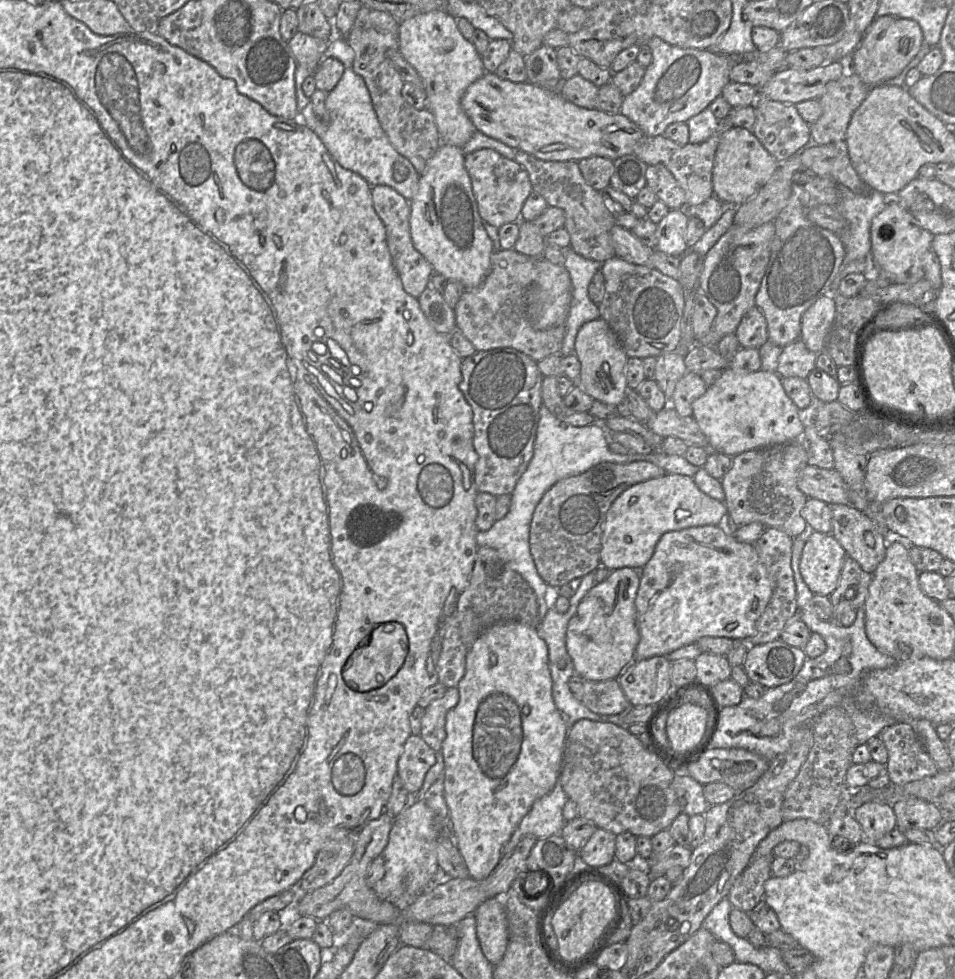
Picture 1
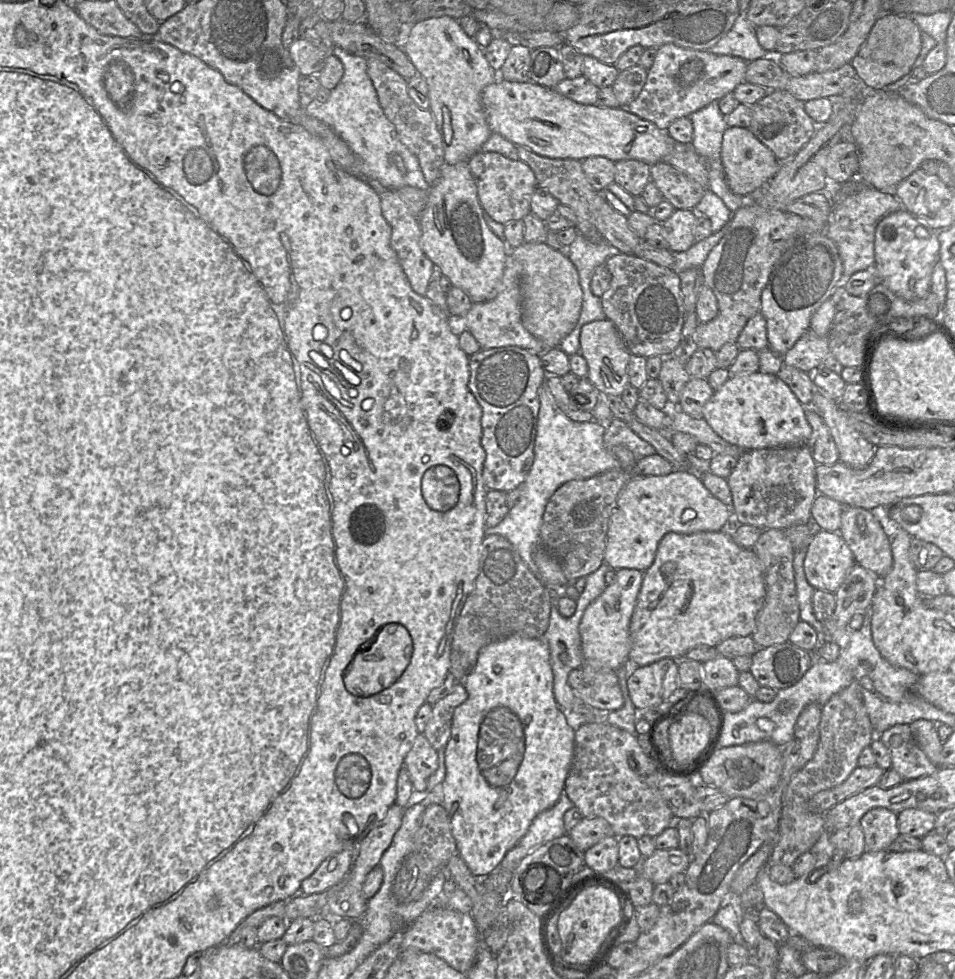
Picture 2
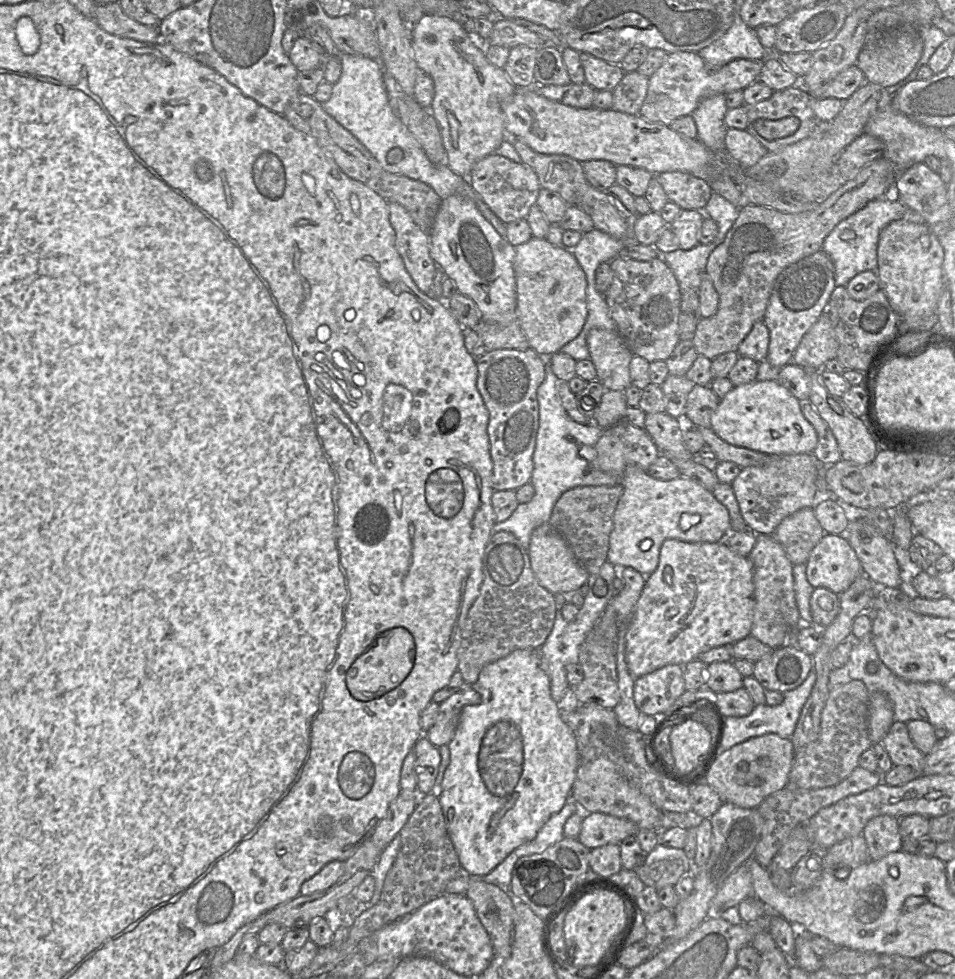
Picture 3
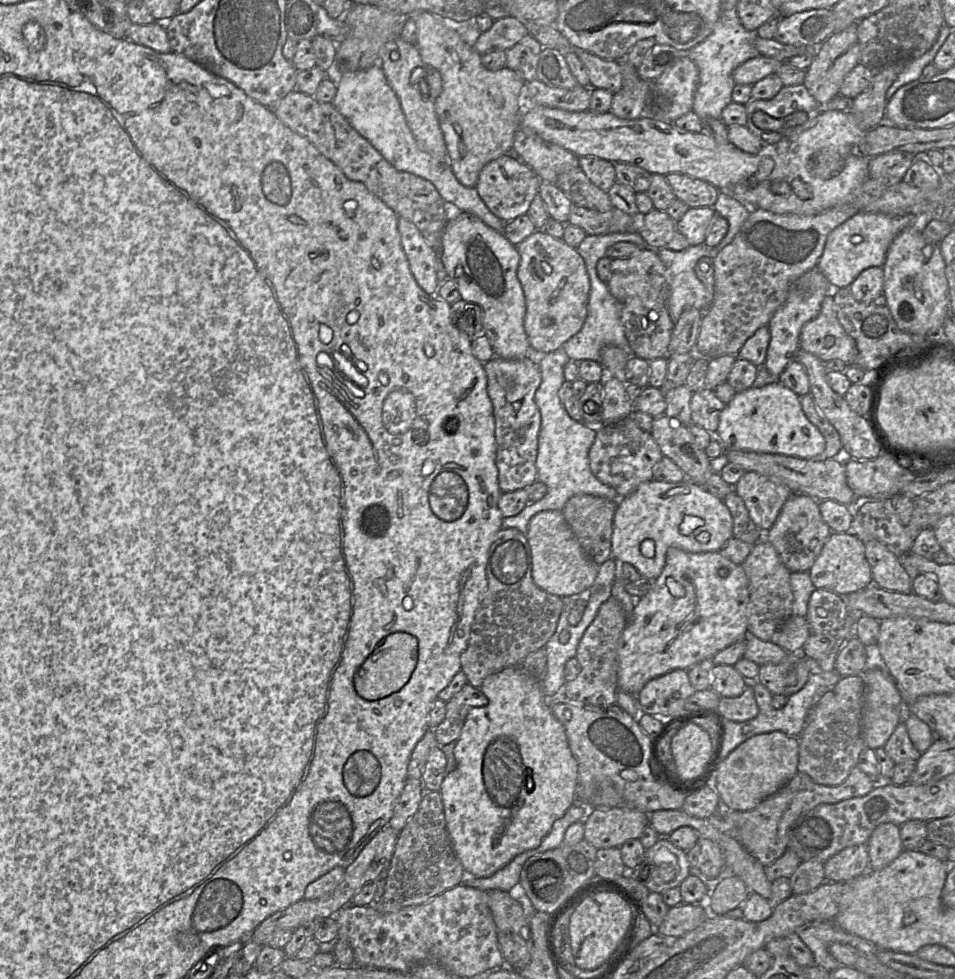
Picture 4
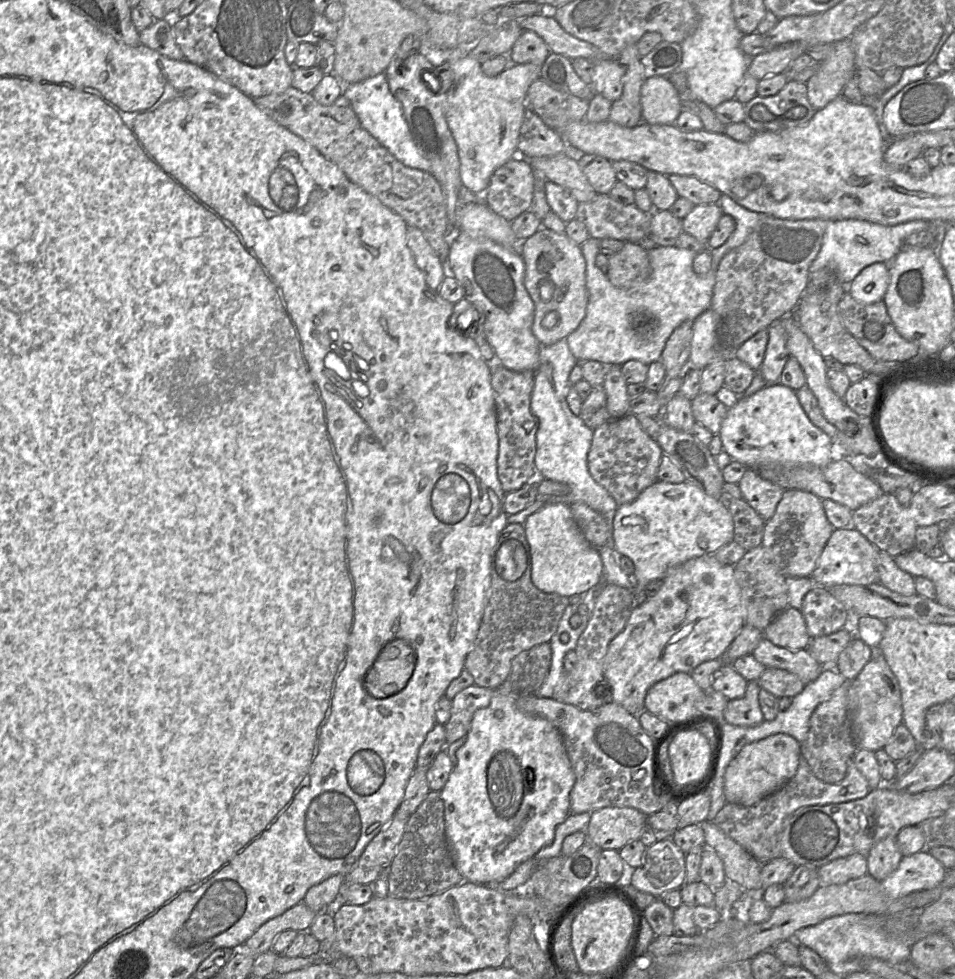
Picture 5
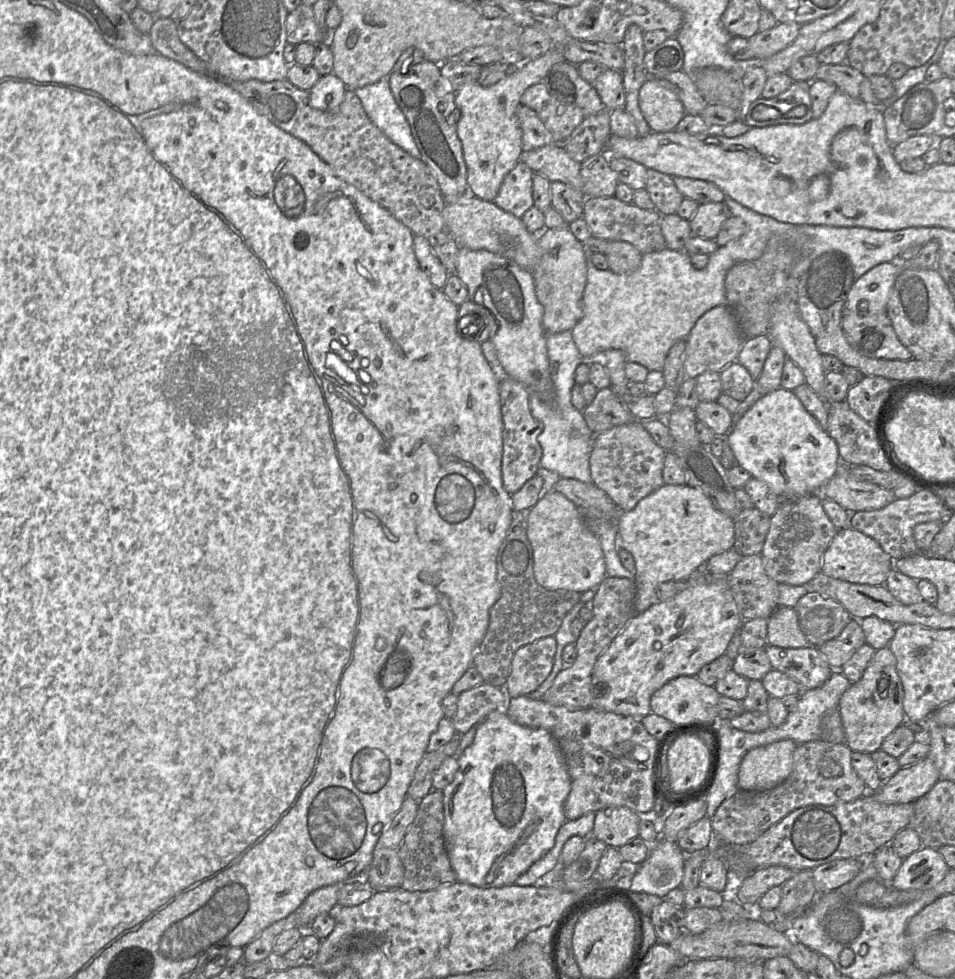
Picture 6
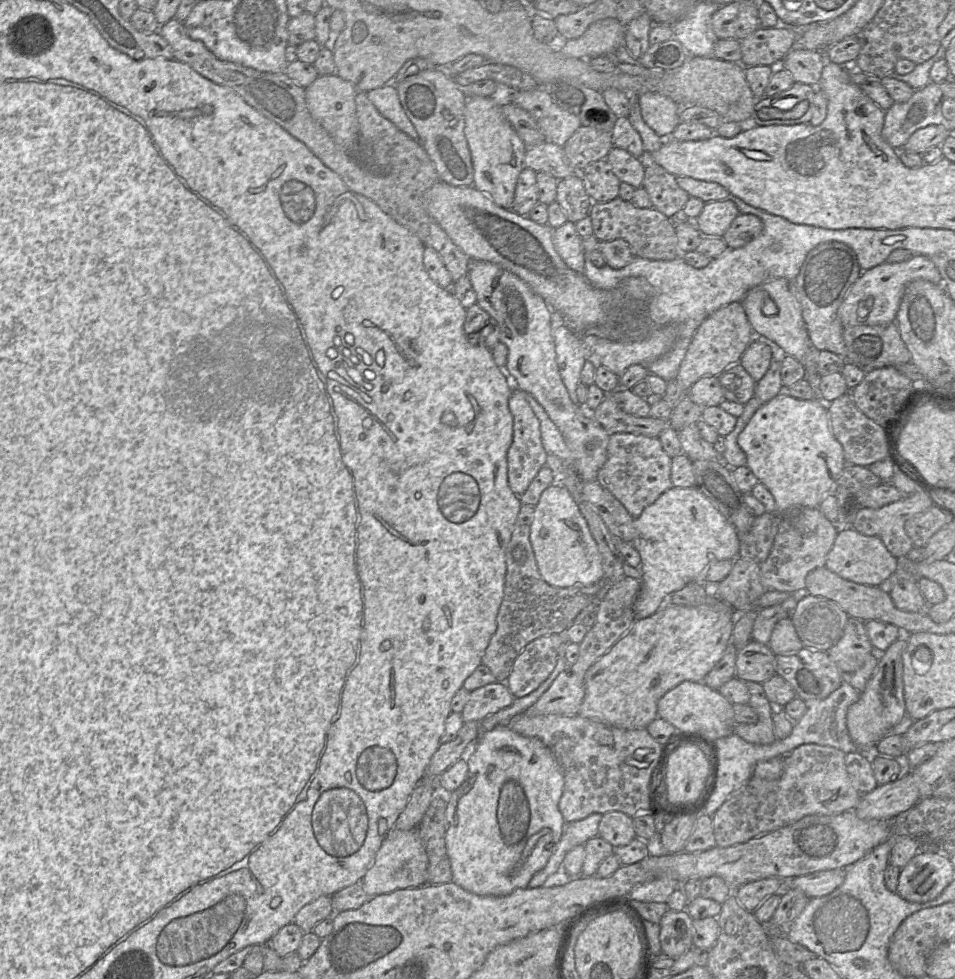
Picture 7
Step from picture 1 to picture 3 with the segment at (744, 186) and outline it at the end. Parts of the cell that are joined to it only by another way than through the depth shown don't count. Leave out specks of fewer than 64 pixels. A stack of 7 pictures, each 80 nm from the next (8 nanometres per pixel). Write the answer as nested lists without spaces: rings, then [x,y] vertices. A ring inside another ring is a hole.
[[[728,128],[725,148],[730,159],[742,168],[749,168],[768,154],[768,150],[747,130]]]

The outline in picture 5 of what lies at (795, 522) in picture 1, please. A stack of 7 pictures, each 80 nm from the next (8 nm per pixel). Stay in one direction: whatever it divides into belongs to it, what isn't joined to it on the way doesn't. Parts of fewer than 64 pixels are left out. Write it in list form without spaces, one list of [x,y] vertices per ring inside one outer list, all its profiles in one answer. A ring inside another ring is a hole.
[[[747,469],[738,483],[742,498],[761,516],[768,521],[775,513],[785,489],[764,479],[755,469]]]

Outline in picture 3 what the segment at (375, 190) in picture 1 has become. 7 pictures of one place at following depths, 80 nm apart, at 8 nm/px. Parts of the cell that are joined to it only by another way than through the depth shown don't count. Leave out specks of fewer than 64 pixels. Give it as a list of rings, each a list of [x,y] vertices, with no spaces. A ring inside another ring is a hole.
[[[388,202],[388,209],[390,224],[395,231],[395,248],[415,285],[421,292],[430,295],[437,264],[430,255],[429,235],[415,224],[408,211],[402,205]]]

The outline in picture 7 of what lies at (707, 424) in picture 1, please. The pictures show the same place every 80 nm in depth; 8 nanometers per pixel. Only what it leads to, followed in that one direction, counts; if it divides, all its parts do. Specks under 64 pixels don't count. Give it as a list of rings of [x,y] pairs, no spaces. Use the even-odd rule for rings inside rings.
[[[783,391],[761,405],[738,435],[737,443],[747,458],[746,466],[774,496],[776,513],[789,513],[801,508],[819,508],[823,498],[832,493],[846,466],[842,445],[834,437],[827,404],[819,397],[800,400]]]

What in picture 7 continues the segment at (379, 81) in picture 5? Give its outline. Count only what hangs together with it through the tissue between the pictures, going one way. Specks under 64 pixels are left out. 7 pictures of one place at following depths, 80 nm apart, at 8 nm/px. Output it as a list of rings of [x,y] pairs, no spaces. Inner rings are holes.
[[[386,84],[366,92],[366,95],[383,117],[412,139],[418,140],[418,133],[400,103],[396,85]]]

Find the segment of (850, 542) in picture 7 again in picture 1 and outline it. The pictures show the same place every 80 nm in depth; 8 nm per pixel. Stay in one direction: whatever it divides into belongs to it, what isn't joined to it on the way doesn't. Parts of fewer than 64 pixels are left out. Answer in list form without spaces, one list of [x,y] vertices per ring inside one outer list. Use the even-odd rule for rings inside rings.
[[[814,531],[809,536],[799,566],[801,576],[813,594],[830,596],[838,585],[846,556],[832,534]]]

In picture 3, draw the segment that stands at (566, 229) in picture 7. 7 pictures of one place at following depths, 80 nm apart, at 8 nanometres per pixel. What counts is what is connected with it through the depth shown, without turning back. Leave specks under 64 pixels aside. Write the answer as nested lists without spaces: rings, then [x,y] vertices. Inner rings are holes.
[[[530,238],[526,243],[515,247],[514,272],[516,280],[516,318],[528,342],[529,349],[542,357],[551,356],[576,338],[587,318],[586,275],[571,250],[556,247],[547,239]]]

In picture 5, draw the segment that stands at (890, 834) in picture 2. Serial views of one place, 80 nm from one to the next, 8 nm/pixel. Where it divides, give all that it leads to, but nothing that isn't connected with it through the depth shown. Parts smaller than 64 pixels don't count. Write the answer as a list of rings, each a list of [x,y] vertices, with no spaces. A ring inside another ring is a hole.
[[[888,836],[875,844],[867,854],[867,875],[882,881],[898,868],[902,858],[896,837]]]

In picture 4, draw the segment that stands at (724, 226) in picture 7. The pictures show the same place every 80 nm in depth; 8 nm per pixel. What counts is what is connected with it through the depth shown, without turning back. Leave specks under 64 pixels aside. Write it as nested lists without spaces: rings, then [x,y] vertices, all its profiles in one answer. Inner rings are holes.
[[[694,207],[676,221],[676,230],[682,233],[690,246],[704,244],[708,227],[716,212],[713,207]]]

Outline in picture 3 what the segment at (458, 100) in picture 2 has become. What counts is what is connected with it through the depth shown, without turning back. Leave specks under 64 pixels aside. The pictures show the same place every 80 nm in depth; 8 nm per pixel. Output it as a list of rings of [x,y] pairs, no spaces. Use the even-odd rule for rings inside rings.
[[[425,14],[412,33],[412,48],[418,67],[434,81],[435,94],[430,112],[440,130],[447,165],[453,173],[468,178],[475,163],[493,154],[506,139],[503,110],[517,87],[511,83],[503,68],[497,68],[487,60],[485,47],[469,38],[459,21]]]

